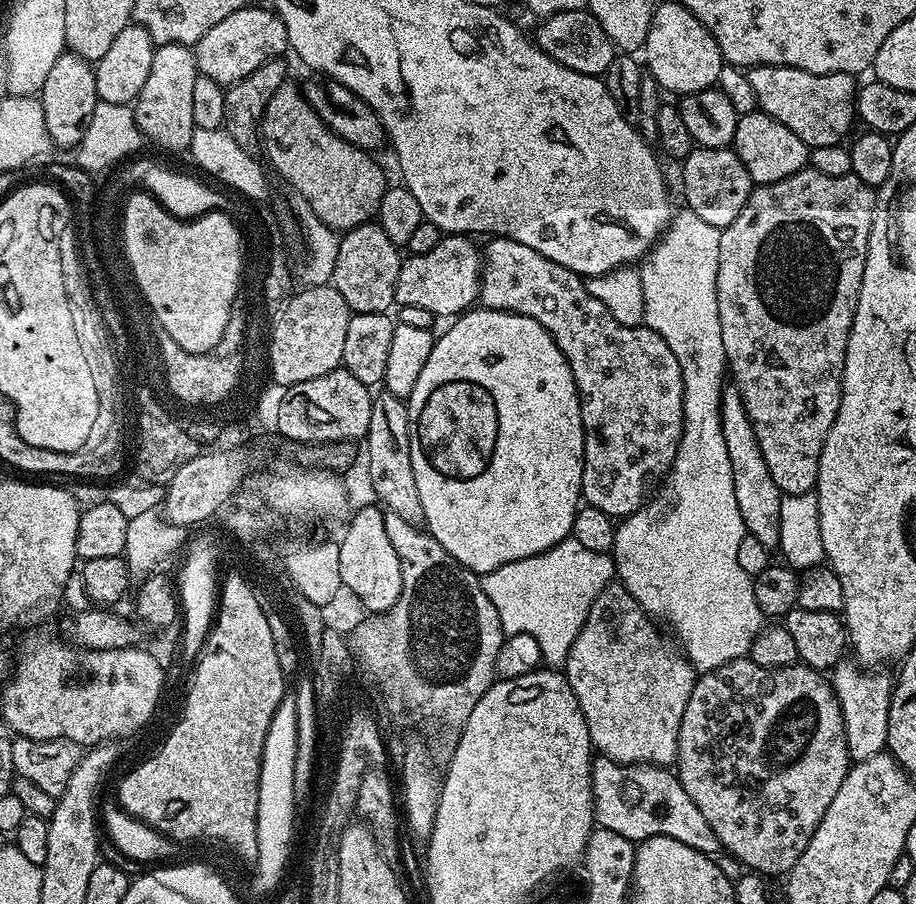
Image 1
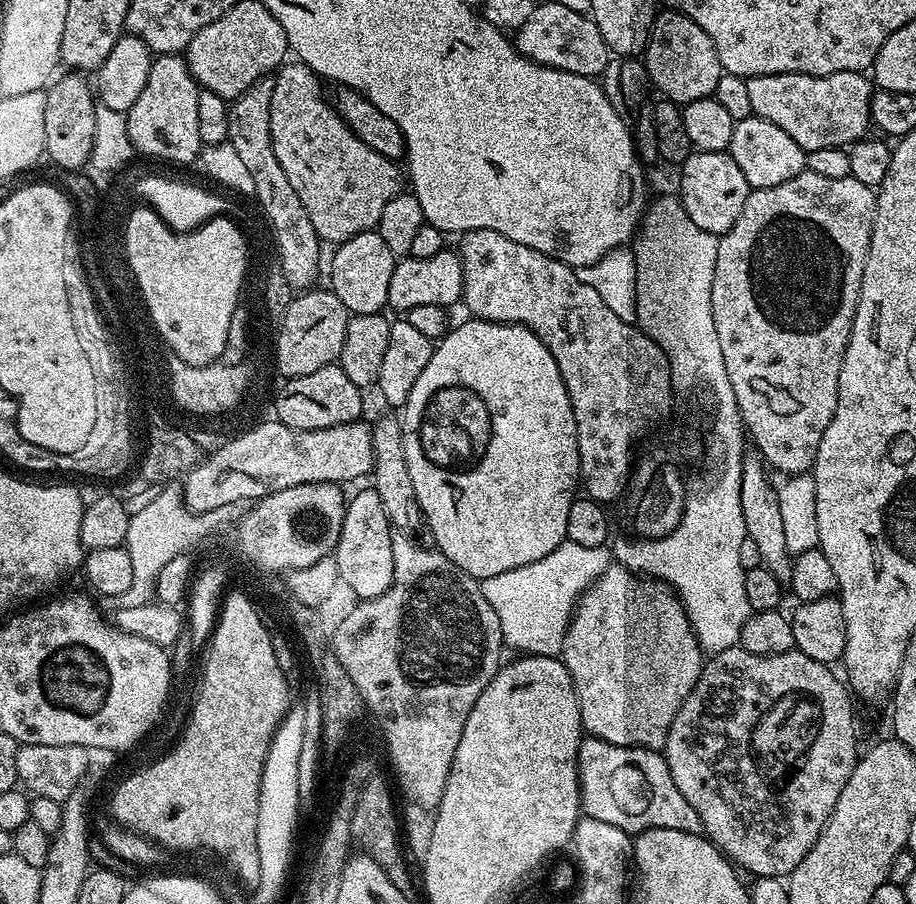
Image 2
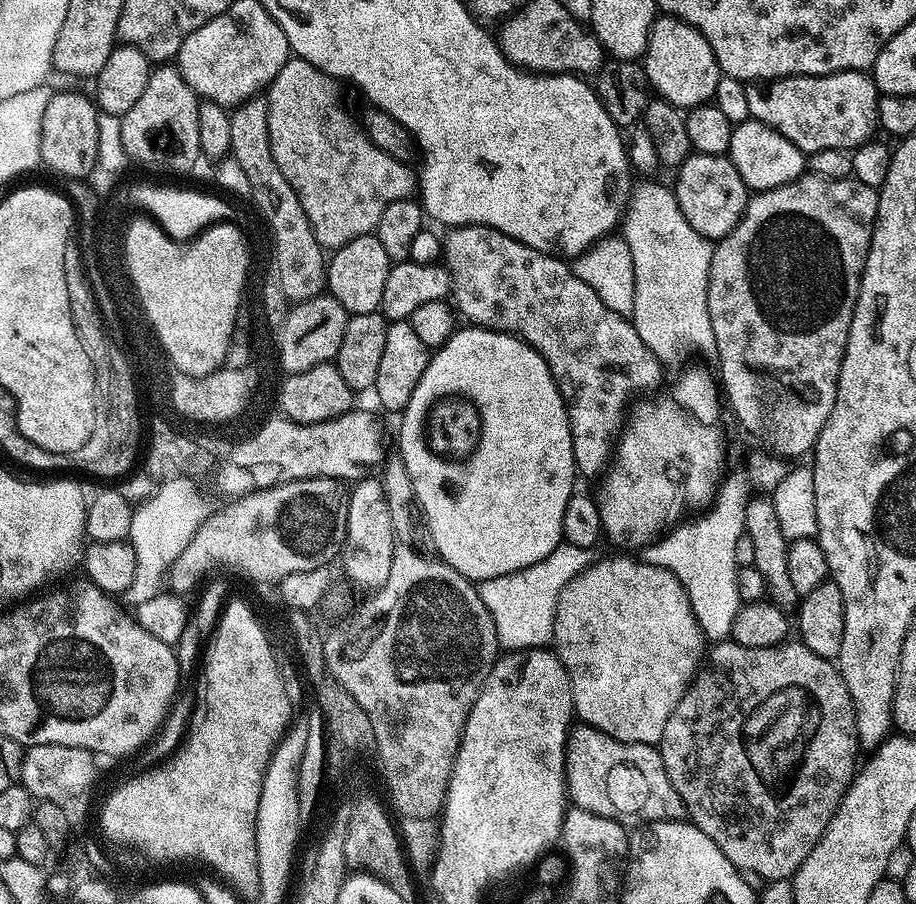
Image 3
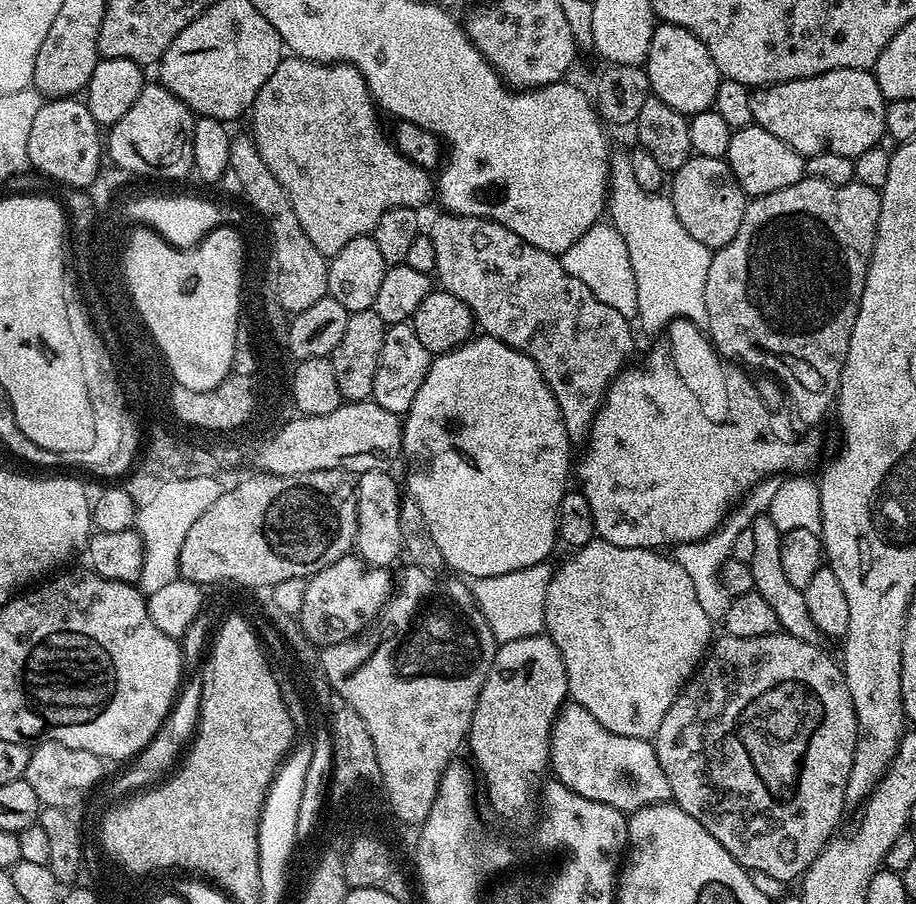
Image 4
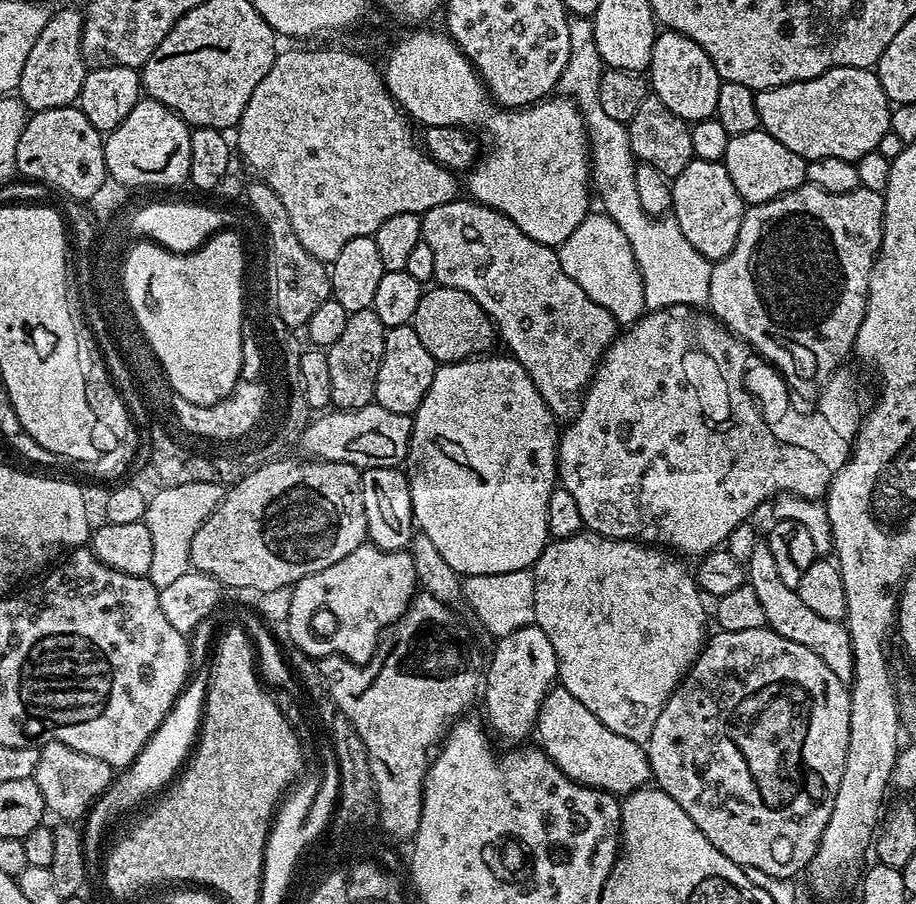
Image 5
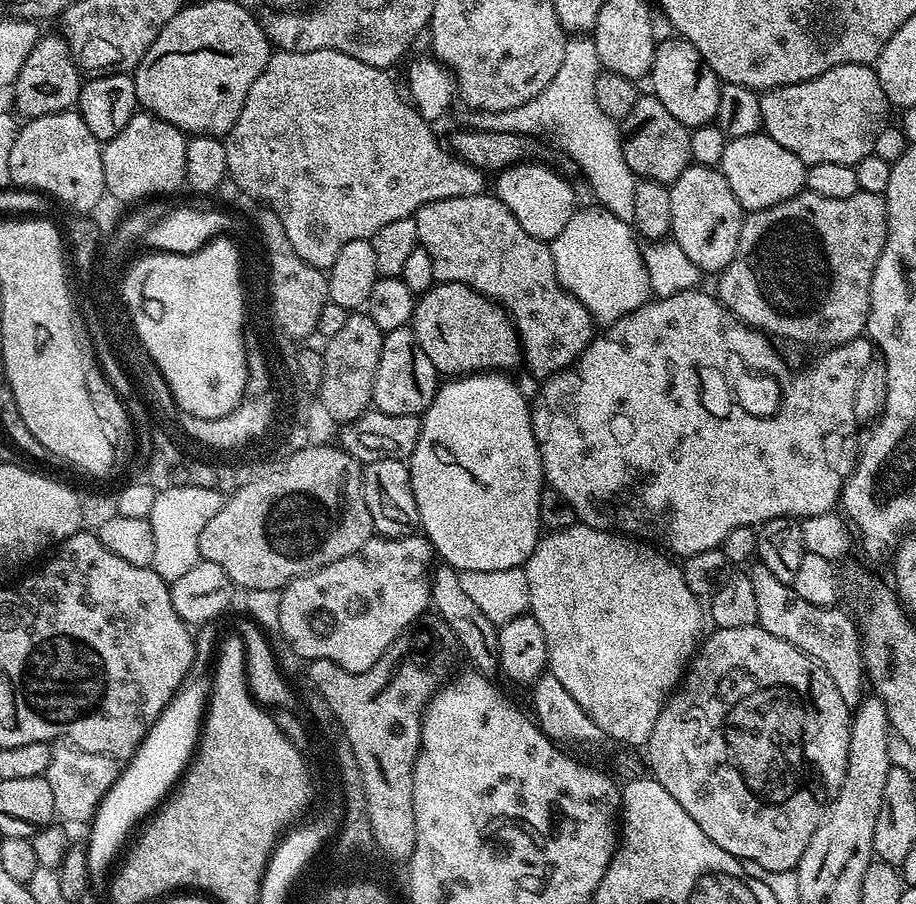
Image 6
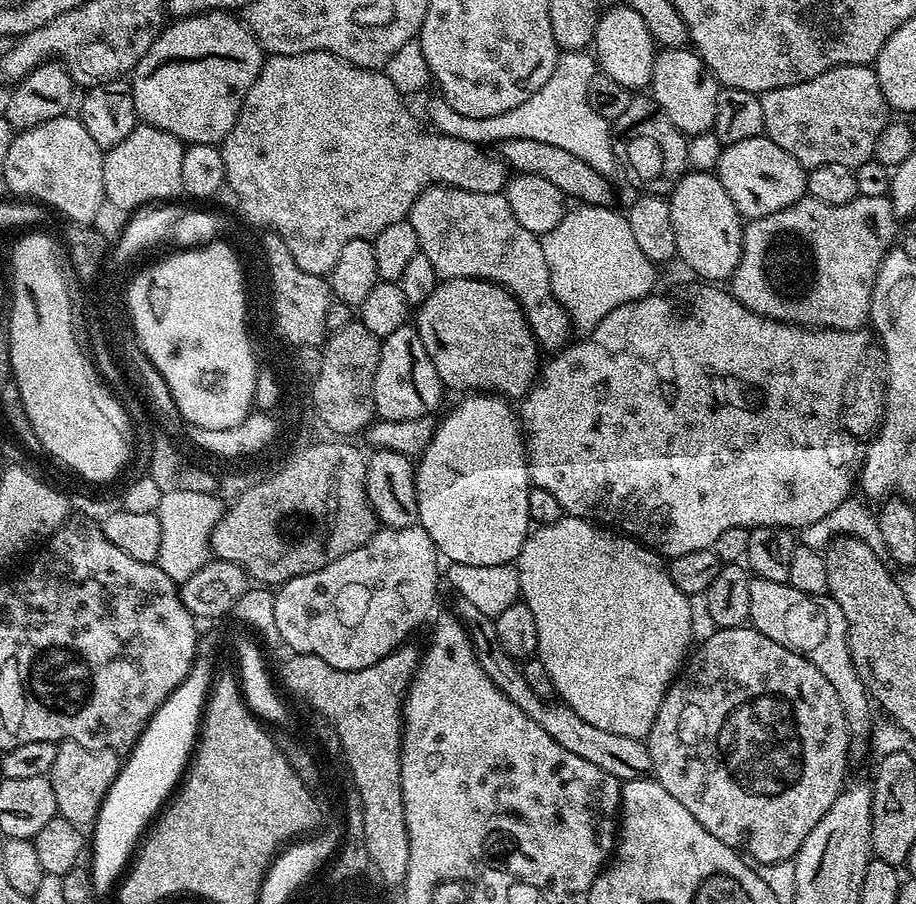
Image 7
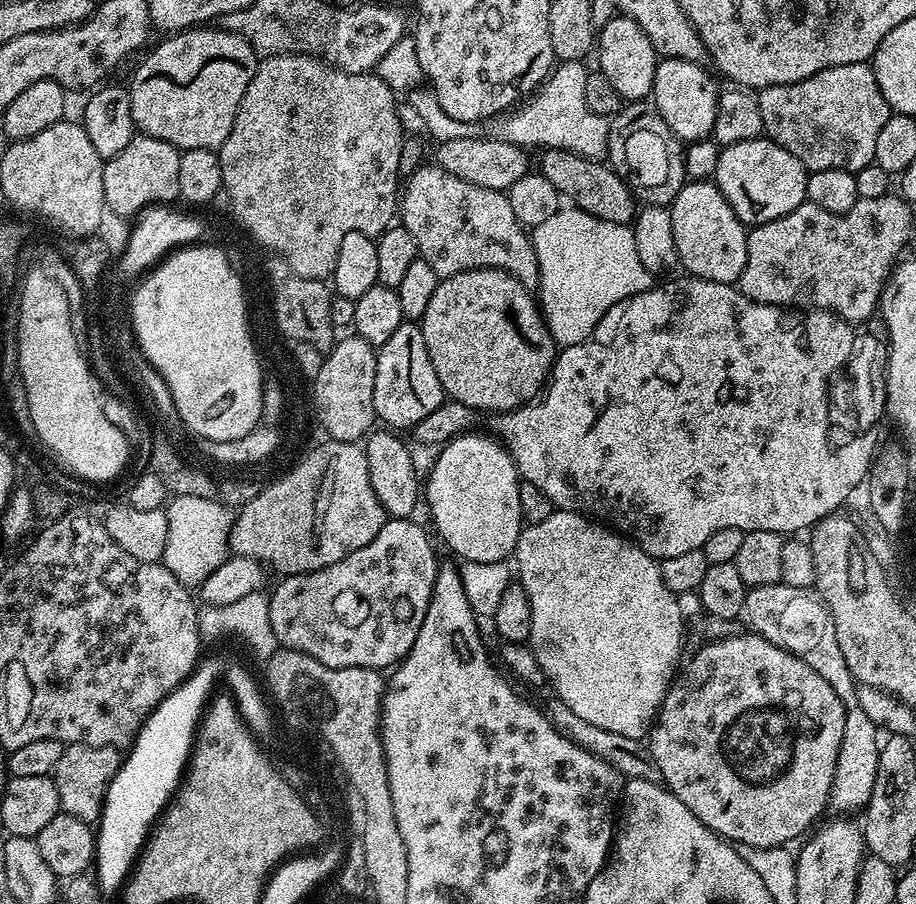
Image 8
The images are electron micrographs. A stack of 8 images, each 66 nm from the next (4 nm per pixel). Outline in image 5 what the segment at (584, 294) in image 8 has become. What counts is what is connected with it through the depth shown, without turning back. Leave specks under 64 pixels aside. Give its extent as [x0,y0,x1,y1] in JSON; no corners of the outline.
[558,211,645,326]

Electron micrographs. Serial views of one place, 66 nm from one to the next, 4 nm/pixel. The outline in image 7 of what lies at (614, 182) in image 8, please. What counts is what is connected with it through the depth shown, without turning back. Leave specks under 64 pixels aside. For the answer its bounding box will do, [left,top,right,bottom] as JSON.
[498,134,612,205]

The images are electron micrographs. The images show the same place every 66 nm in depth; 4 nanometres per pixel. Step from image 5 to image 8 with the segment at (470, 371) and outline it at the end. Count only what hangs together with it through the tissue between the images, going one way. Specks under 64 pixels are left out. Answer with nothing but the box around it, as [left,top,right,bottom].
[426,430,525,562]

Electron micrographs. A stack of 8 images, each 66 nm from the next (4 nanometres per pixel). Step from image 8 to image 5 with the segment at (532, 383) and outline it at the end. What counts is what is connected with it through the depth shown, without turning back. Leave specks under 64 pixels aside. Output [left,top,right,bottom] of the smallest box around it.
[411,287,497,364]

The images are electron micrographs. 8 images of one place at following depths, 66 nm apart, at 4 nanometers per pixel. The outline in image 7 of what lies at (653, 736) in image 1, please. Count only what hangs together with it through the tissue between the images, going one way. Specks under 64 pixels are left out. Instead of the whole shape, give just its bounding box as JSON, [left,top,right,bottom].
[518,516,693,740]

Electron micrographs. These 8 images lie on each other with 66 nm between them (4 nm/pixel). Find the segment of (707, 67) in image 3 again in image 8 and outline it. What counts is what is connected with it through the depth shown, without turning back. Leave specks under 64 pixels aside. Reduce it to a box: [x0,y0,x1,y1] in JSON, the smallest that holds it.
[651,58,720,142]

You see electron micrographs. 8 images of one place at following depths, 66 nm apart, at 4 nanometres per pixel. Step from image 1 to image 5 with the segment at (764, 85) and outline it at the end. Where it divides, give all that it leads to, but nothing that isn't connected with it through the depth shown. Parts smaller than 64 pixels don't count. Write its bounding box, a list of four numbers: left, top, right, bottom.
[756,68,893,162]

